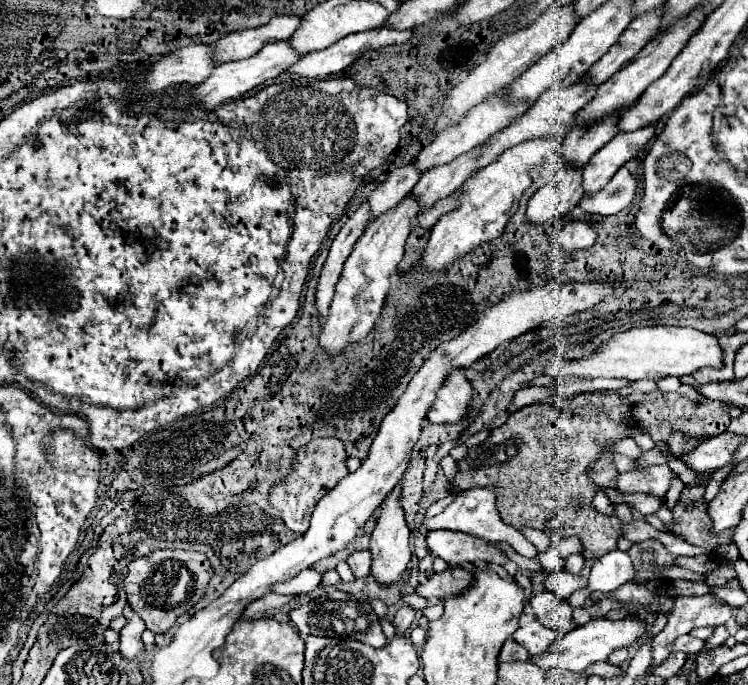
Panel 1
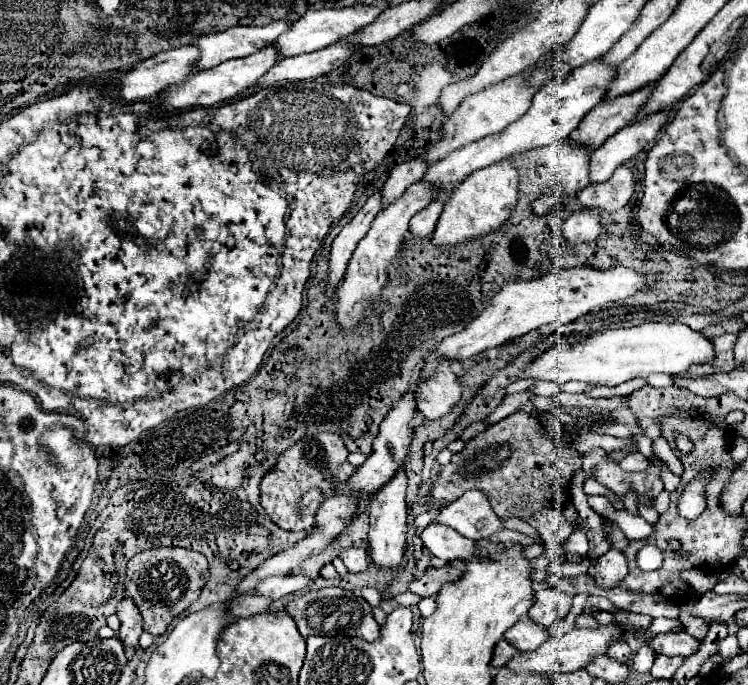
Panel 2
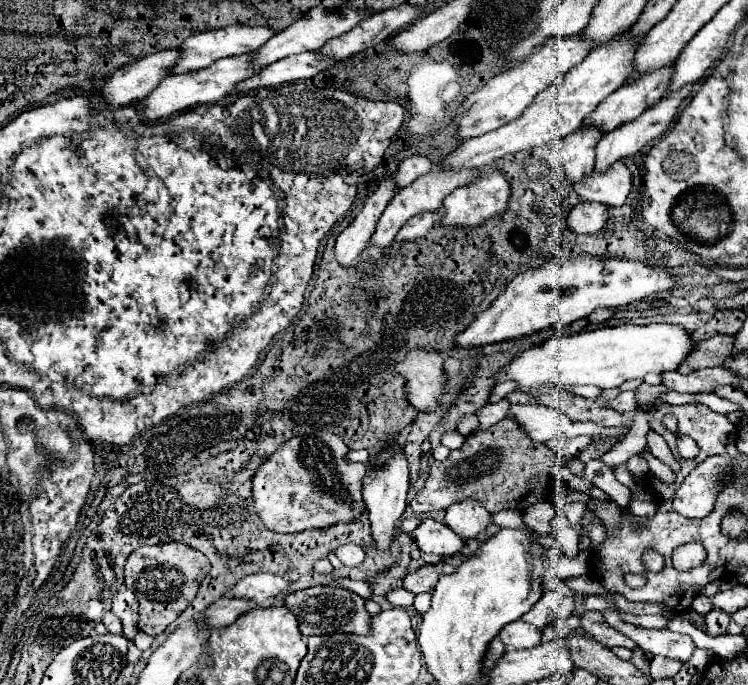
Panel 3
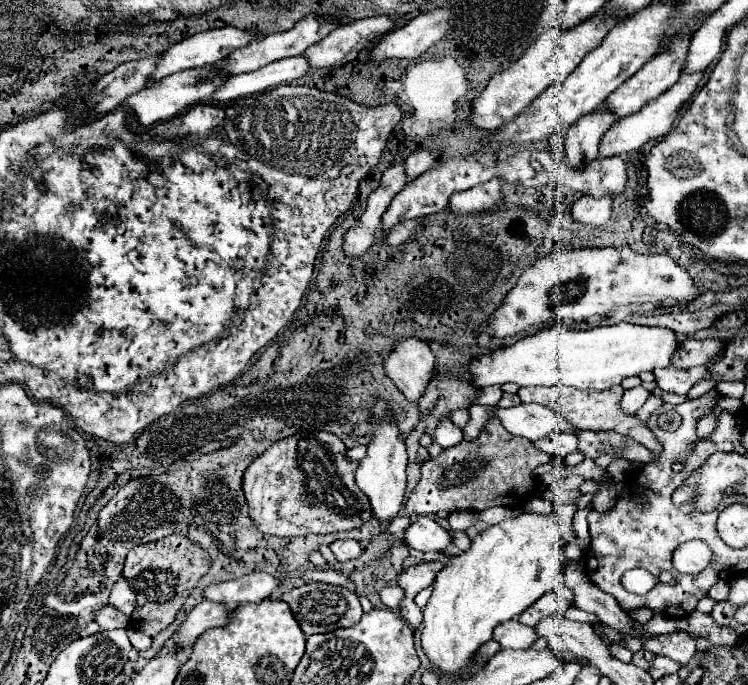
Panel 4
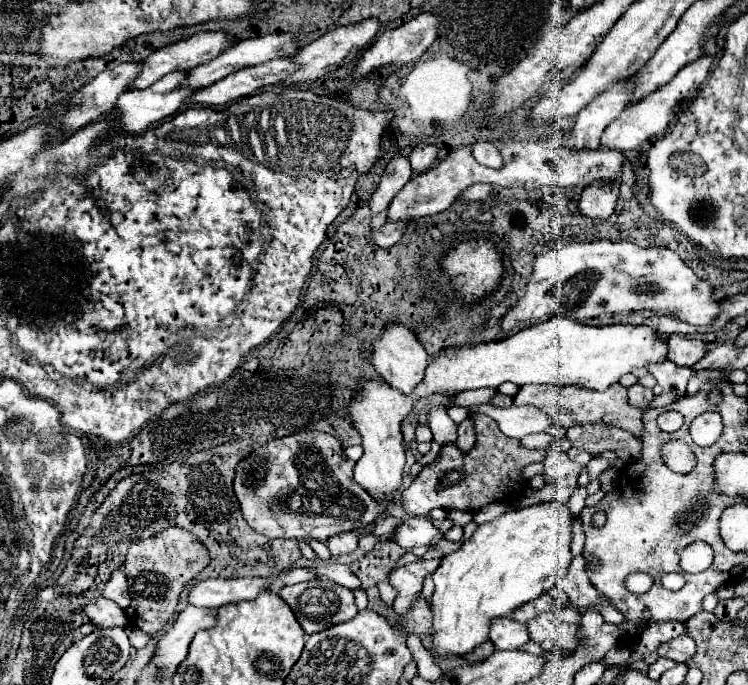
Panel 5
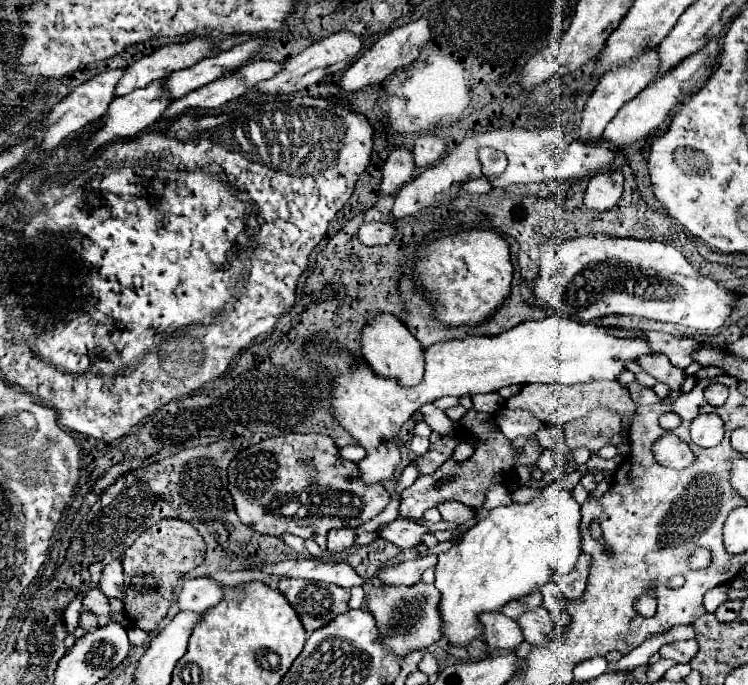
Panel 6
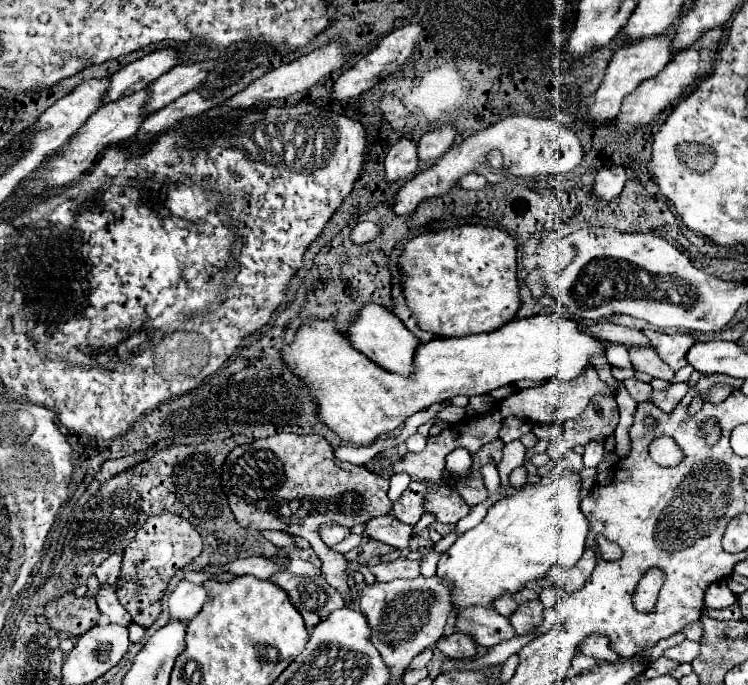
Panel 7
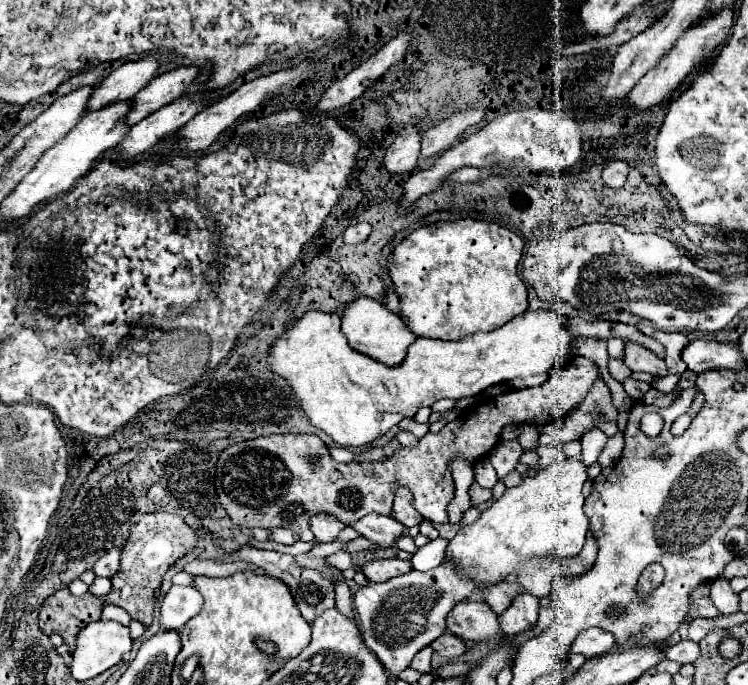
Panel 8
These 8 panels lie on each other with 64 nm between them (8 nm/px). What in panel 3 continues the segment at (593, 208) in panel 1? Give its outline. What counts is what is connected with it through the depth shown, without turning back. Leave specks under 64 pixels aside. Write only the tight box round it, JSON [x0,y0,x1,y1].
[576,162,632,208]

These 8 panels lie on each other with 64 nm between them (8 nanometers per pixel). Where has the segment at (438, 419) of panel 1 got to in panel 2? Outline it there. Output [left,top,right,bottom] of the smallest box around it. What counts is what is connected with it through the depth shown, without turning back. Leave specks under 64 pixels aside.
[420,362,462,420]

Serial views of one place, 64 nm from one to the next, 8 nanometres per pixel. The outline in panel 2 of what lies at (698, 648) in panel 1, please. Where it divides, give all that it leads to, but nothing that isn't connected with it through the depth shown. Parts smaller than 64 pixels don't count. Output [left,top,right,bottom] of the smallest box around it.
[640,632,700,656]

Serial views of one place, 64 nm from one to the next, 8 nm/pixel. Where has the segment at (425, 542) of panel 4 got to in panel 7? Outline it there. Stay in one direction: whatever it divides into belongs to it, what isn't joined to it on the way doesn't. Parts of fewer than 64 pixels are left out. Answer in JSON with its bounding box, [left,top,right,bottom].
[368,516,416,548]

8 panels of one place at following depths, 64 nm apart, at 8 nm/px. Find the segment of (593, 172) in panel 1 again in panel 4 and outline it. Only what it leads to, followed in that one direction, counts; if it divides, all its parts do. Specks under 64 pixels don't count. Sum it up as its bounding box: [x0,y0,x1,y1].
[598,74,702,158]

